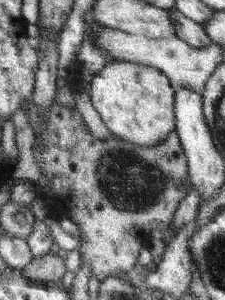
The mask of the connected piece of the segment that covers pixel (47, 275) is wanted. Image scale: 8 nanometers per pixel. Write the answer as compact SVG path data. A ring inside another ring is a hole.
M45 254L42 256L34 256L33 261L25 266L21 273L33 282L42 282L43 284L51 284L52 282L61 282L67 273L64 258L60 254Z

